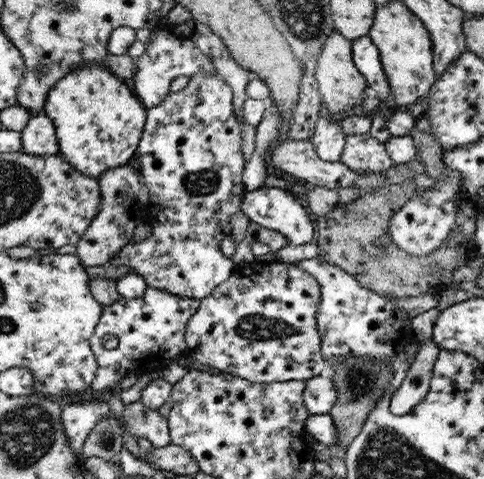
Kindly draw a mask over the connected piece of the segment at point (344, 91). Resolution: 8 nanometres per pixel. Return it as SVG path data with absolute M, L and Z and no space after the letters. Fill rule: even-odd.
M339 32L330 35L317 60L314 74L319 82L323 102L325 102L327 118L329 115L339 116L339 114L347 115L347 112L359 112L358 109L366 97L365 90L368 88L368 81L356 67L356 62L352 60L351 39Z

